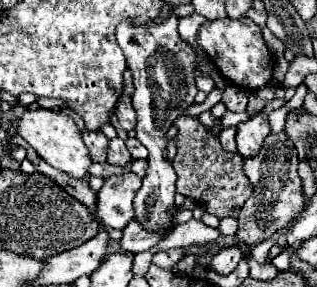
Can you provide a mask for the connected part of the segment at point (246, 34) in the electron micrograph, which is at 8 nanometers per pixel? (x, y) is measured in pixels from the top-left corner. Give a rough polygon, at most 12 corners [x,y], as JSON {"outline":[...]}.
{"outline":[[249,18],[207,20],[197,44],[223,78],[259,90],[275,60]]}

